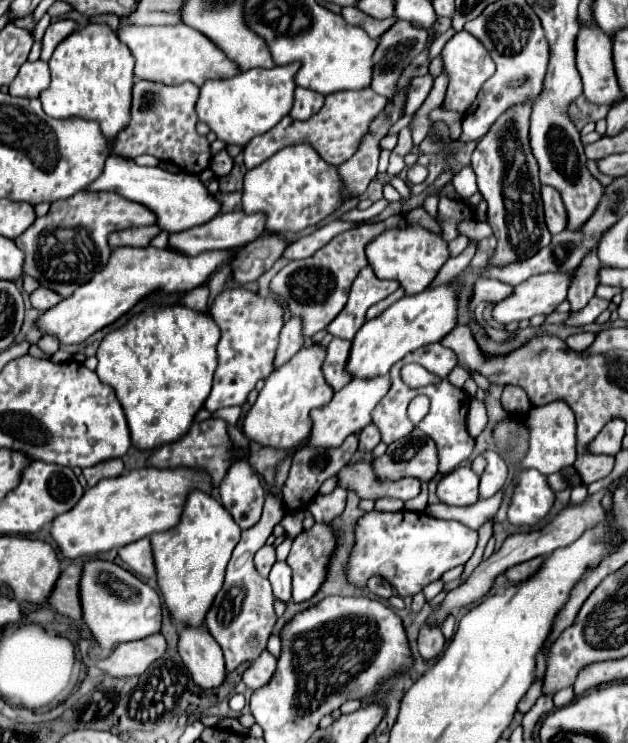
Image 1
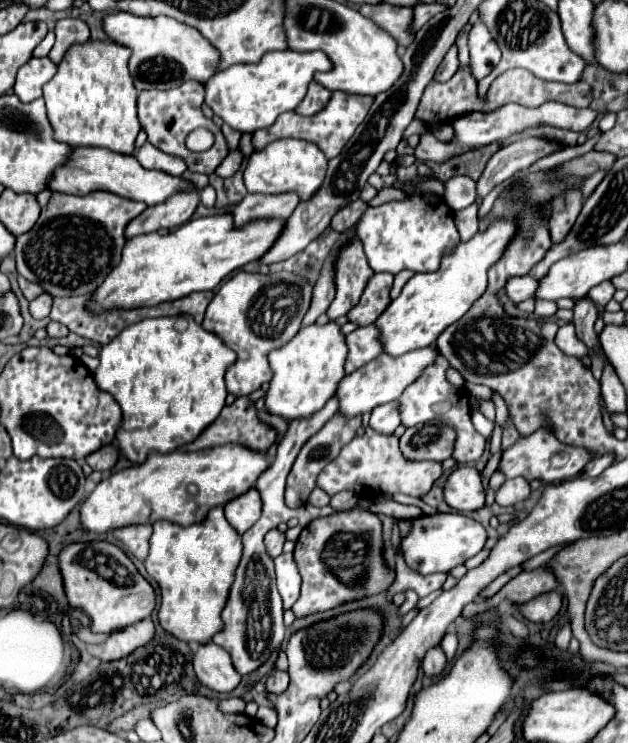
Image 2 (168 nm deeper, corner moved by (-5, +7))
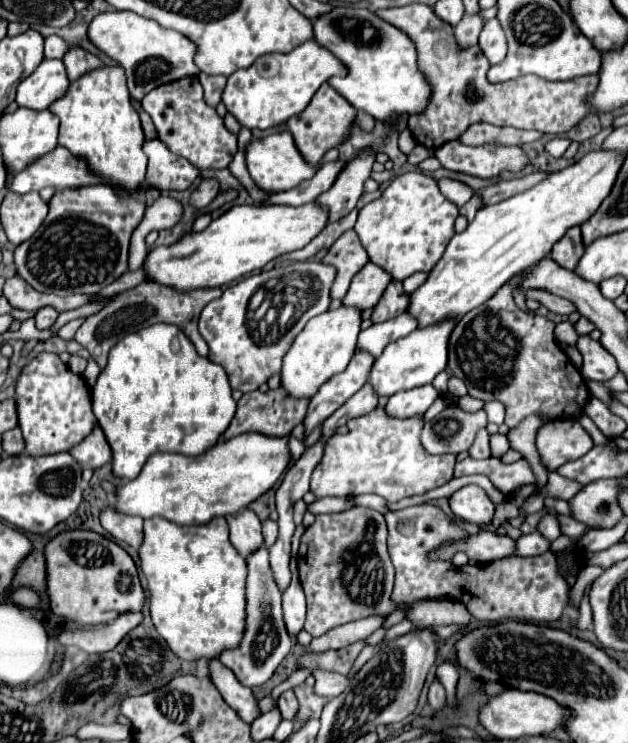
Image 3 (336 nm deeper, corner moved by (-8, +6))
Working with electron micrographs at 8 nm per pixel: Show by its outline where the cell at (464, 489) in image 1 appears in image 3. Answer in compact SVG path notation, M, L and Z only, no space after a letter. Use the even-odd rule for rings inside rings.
M475 484L459 488L449 498L449 506L457 518L461 518L465 522L473 522L477 526L489 524L493 520L493 514L495 514L493 502L487 498L485 490L475 486Z

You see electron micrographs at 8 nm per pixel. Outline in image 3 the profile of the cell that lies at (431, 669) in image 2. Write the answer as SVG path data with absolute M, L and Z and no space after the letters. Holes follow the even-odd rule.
M437 678L429 686L429 704L431 704L433 710L443 708L443 704L445 704L445 688Z

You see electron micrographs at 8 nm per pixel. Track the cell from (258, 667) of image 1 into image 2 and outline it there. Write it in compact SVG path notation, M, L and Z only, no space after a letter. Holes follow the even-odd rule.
M274 669L274 671L270 673L270 677L268 677L266 687L268 687L270 693L284 693L284 691L288 689L288 681L290 681L290 679L288 679L288 673Z

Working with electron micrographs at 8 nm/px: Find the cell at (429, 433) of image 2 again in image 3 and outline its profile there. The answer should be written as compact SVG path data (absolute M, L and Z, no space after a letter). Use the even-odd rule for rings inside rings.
M451 406L423 426L421 444L433 456L459 454L471 446L475 432L485 424L487 416L483 410L467 414L459 406Z

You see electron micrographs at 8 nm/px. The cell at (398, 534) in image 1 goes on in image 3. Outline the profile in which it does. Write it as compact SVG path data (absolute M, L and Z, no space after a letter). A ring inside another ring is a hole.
M481 528L479 534L469 534L461 540L447 540L443 546L431 550L431 560L449 562L457 552L465 552L471 562L493 562L513 554L515 540L509 536L499 536L491 530Z

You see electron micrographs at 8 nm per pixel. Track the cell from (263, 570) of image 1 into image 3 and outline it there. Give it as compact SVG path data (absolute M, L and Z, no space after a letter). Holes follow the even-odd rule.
M265 520L263 522L263 540L265 540L265 546L271 548L277 540L277 522L273 520Z

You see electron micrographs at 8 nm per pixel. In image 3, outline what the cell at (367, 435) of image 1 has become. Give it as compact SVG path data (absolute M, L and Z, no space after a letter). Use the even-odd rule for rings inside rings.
M431 384L413 390L403 390L389 398L385 410L391 418L413 418L427 412L427 408L437 400L437 396L439 392Z

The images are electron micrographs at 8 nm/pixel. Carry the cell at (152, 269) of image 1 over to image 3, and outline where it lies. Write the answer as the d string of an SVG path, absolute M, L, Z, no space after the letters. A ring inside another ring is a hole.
M233 206L215 218L203 232L187 232L175 244L149 250L143 270L145 282L171 286L173 290L205 290L221 288L233 280L261 270L273 258L307 246L327 222L323 206Z

